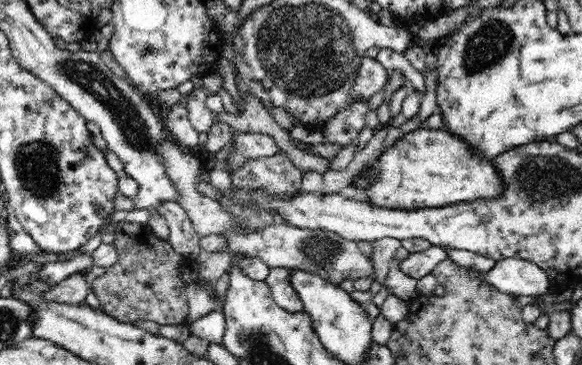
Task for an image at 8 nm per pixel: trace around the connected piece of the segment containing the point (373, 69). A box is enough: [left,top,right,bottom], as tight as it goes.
[348,57,387,103]

